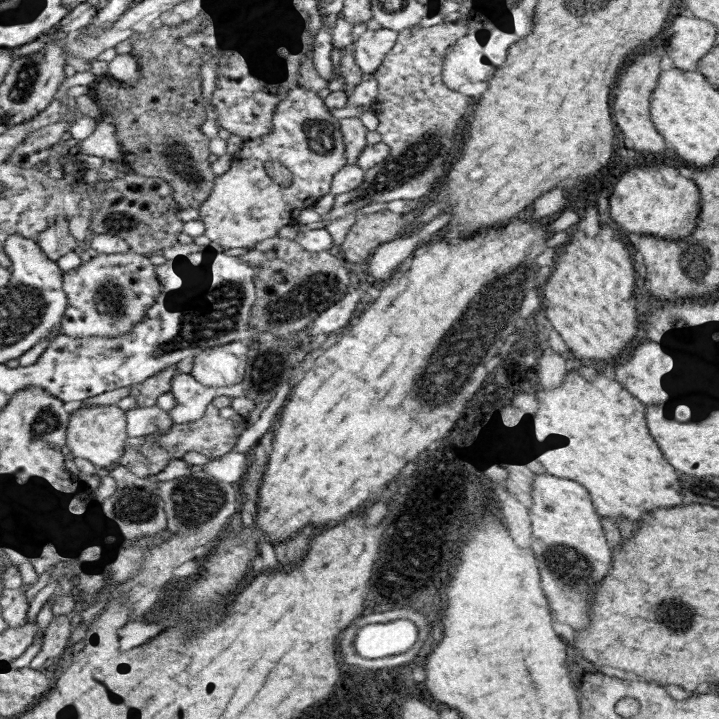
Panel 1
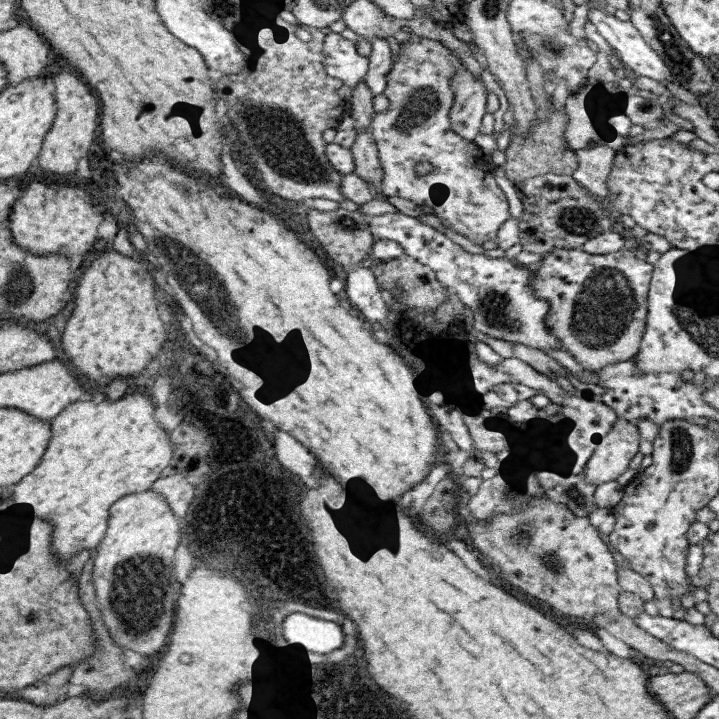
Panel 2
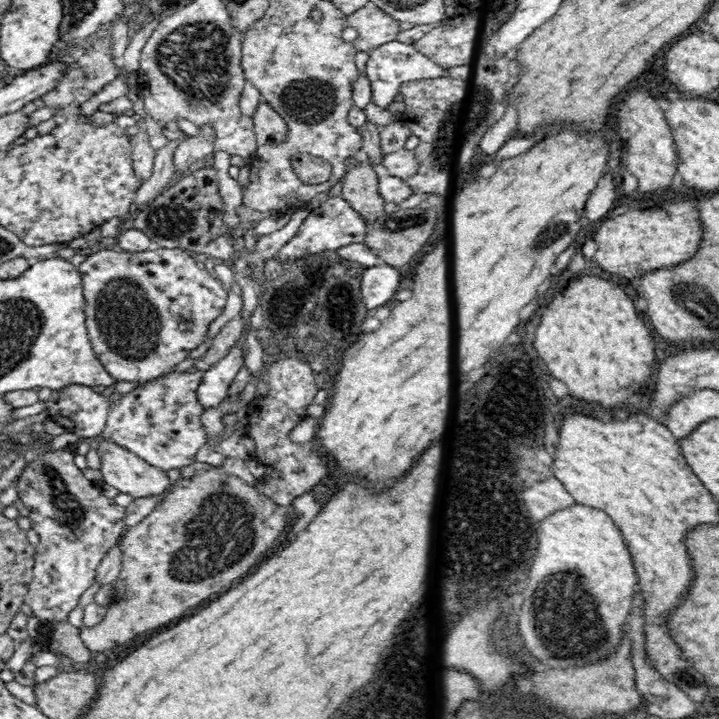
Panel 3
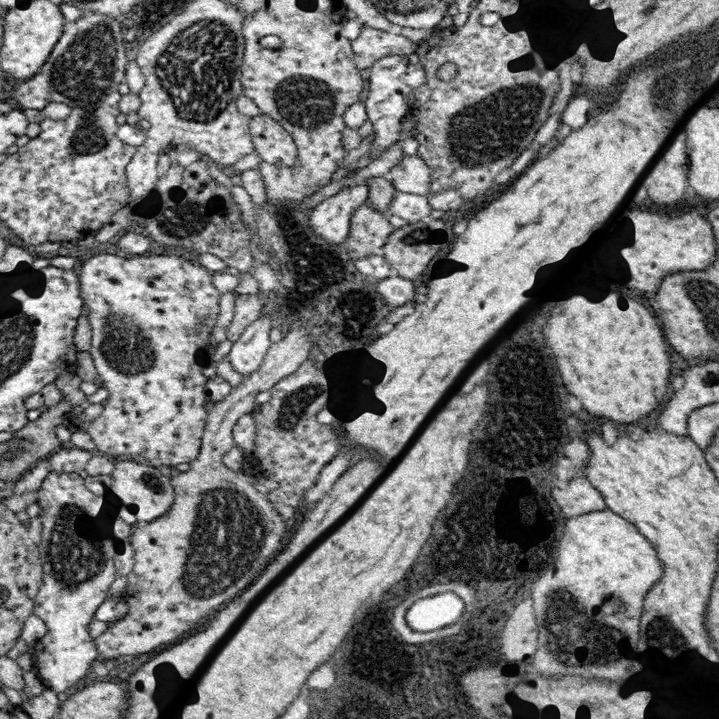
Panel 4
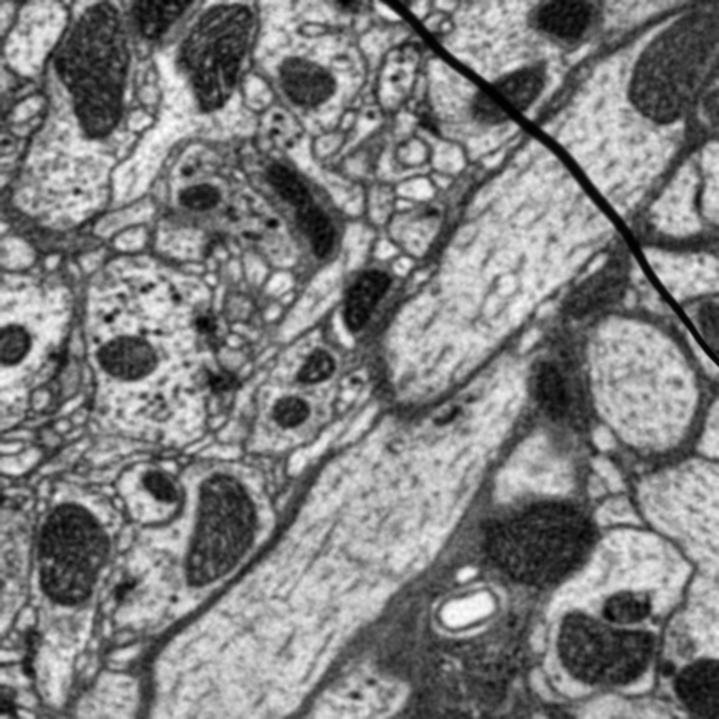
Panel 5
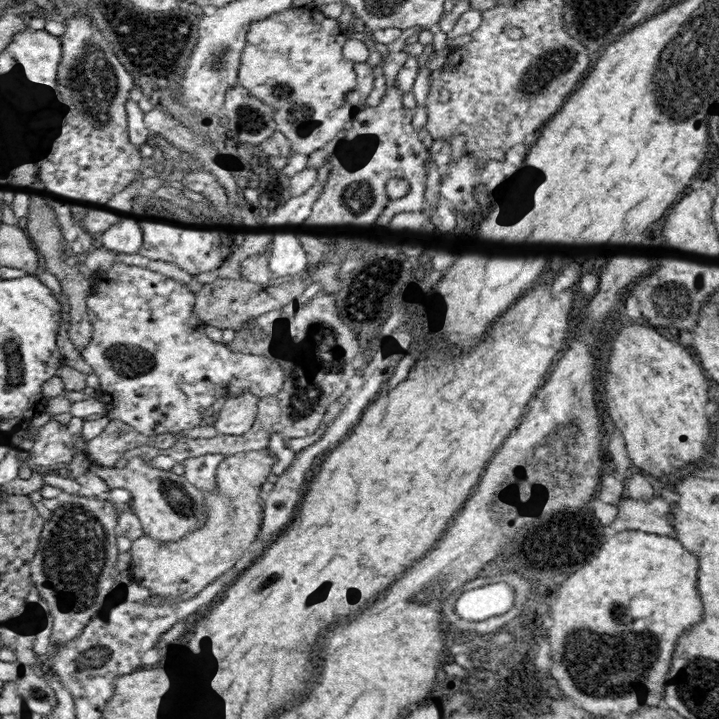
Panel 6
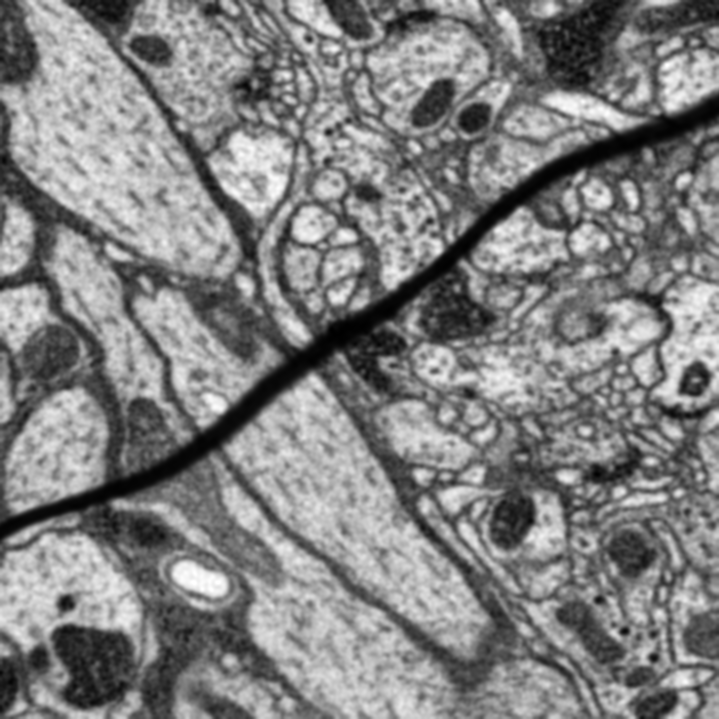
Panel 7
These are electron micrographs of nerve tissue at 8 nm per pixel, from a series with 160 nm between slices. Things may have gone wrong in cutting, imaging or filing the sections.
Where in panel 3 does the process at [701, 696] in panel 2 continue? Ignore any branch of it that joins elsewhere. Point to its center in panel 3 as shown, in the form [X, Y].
[65, 699]

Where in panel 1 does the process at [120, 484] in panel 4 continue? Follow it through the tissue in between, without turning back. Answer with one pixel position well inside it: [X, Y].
[95, 433]

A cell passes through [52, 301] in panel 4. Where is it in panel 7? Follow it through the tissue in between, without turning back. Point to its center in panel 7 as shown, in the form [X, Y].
[706, 344]

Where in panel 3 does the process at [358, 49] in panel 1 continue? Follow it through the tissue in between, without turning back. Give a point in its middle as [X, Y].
[395, 62]

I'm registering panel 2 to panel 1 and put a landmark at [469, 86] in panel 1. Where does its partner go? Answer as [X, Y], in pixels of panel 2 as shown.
[249, 86]

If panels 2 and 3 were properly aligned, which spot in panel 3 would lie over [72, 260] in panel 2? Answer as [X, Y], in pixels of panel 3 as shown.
[629, 258]

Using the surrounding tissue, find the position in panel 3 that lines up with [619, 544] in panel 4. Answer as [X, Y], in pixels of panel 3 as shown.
[617, 551]

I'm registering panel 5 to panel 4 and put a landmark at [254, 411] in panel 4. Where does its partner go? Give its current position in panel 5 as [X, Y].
[249, 397]

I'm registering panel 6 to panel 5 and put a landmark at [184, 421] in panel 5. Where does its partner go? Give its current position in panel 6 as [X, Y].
[182, 415]

